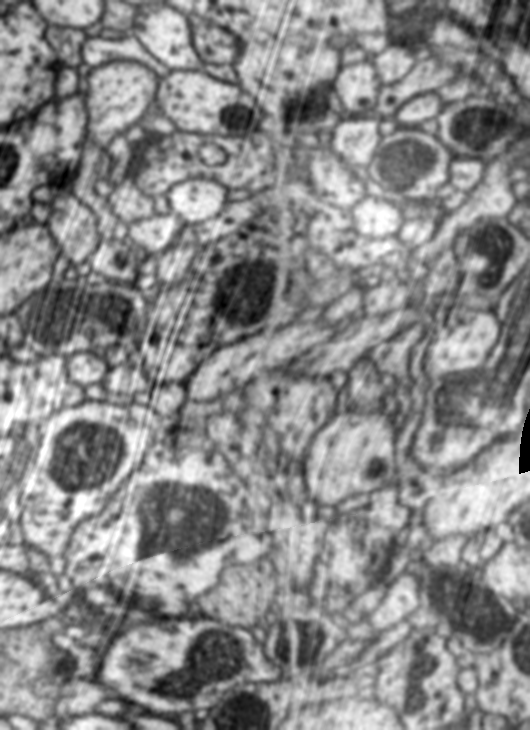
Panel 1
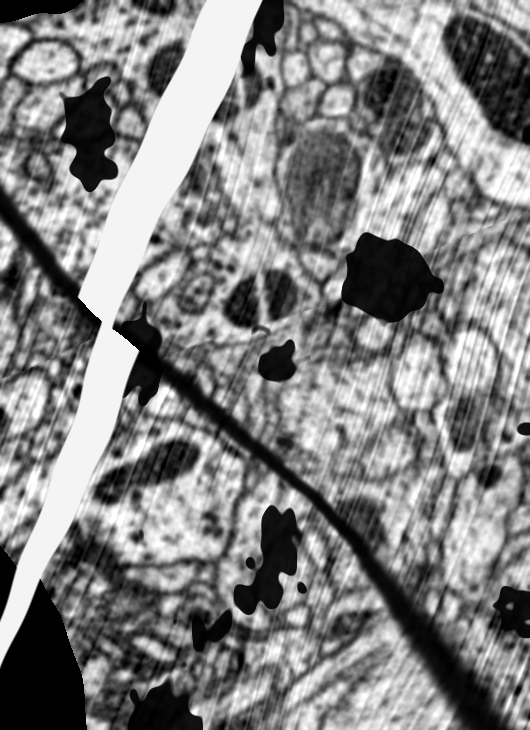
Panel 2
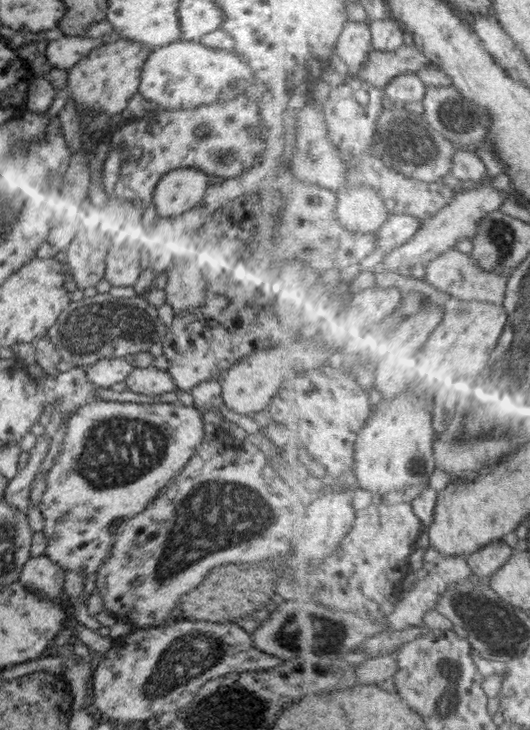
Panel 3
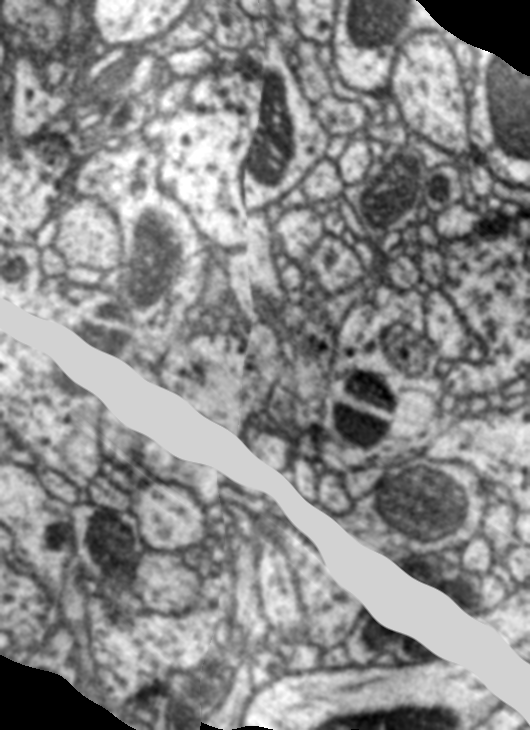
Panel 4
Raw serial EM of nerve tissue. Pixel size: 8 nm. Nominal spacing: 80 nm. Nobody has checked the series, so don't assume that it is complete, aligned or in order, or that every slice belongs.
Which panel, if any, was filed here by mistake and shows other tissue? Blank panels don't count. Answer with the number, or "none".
none

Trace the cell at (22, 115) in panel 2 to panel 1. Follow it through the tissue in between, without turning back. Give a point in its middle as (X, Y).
(116, 95)

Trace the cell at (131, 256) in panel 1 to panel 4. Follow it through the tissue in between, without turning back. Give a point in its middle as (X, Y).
(457, 220)

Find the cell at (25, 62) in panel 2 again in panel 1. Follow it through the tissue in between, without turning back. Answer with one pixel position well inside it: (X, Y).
(166, 35)

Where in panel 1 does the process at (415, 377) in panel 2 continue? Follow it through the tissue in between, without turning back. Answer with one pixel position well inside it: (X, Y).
(349, 455)

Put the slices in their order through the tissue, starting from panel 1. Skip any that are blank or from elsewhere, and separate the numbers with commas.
1, 3, 4, 2

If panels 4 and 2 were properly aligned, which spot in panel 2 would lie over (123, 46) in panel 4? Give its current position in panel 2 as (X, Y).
(121, 654)

